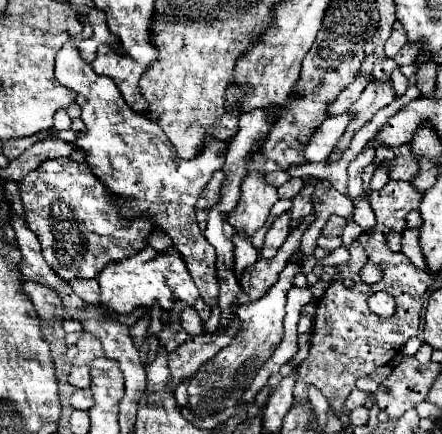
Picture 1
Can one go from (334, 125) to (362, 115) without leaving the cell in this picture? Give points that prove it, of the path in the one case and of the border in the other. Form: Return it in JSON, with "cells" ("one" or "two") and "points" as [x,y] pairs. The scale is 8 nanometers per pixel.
{"cells":"two","points":[[327,161],[327,158],[336,148],[337,142],[342,139],[347,126],[355,119],[355,113],[350,111]]}

